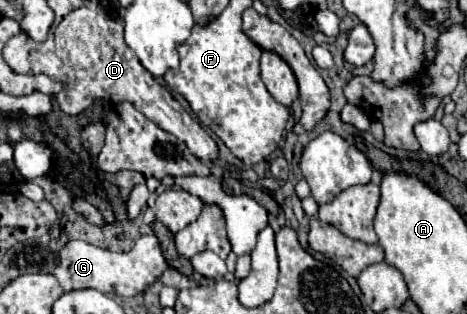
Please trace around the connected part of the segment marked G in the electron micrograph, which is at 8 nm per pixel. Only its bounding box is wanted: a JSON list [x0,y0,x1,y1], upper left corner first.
[54,234,168,296]

